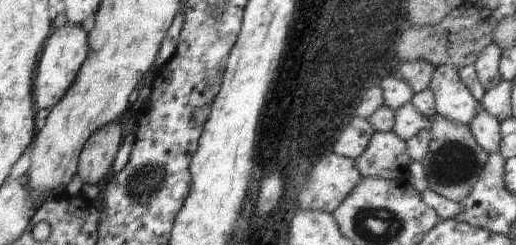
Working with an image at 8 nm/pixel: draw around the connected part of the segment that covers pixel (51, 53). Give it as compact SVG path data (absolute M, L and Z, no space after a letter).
M65 22L61 28L53 29L43 42L34 73L34 103L37 110L53 107L66 94L74 82L81 64L87 57L88 33L71 22Z

